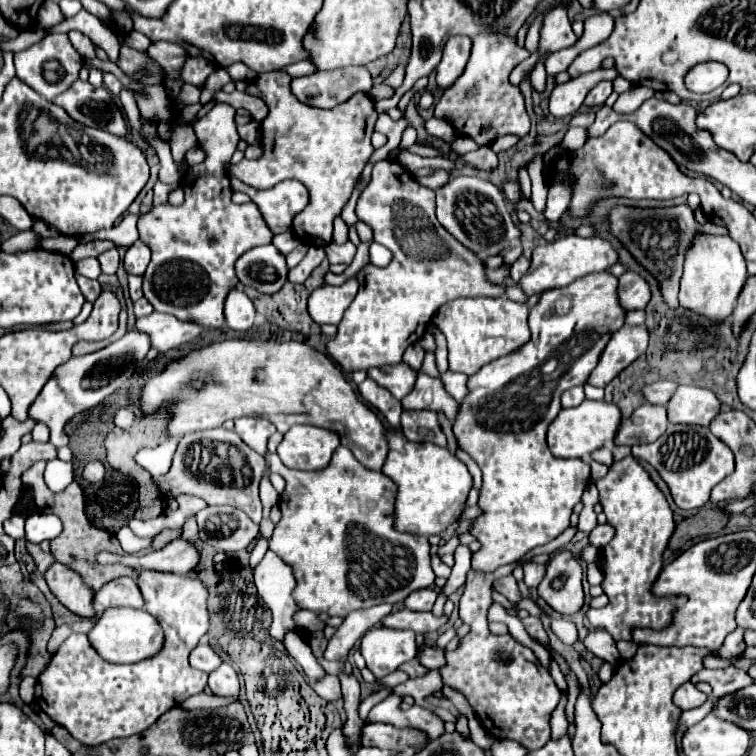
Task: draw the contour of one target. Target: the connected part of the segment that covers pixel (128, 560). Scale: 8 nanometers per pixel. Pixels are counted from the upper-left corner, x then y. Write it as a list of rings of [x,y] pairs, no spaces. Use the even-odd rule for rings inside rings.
[[[174,539],[160,551],[152,551],[146,555],[110,555],[100,553],[98,559],[102,563],[118,563],[130,565],[134,569],[156,569],[156,571],[170,571],[170,573],[190,573],[200,563],[200,553],[194,545],[194,539]]]

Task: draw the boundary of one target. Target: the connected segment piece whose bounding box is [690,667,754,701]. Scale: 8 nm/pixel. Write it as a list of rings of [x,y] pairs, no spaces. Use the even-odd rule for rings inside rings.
[[[728,667],[728,669],[702,669],[698,671],[692,679],[692,683],[698,683],[698,681],[706,681],[714,687],[714,699],[718,701],[720,697],[726,697],[726,695],[732,695],[748,685],[752,685],[752,677],[744,671],[744,669],[738,669],[738,667]]]

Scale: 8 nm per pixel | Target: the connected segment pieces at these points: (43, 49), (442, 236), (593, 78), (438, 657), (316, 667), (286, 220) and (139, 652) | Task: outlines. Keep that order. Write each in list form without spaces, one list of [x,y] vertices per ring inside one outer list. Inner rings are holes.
[[[52,33],[46,39],[42,39],[40,43],[32,45],[30,49],[14,53],[14,65],[16,65],[18,79],[22,79],[26,85],[30,85],[36,93],[46,97],[48,101],[52,101],[54,97],[64,93],[64,89],[68,89],[68,85],[72,85],[72,81],[78,79],[78,73],[84,65],[84,59],[72,47],[68,35]]]
[[[378,161],[372,171],[372,181],[362,191],[356,215],[360,221],[368,223],[374,231],[374,241],[388,247],[394,255],[392,263],[388,267],[379,268],[367,264],[360,273],[355,274],[358,279],[359,289],[354,301],[344,313],[342,323],[338,325],[338,333],[334,339],[326,343],[328,355],[348,373],[354,373],[358,369],[370,369],[370,367],[384,367],[384,365],[396,365],[402,361],[402,355],[406,347],[414,345],[422,339],[426,325],[434,317],[436,309],[444,305],[446,301],[452,301],[456,297],[502,297],[506,293],[504,285],[494,285],[486,279],[486,265],[484,261],[472,253],[470,249],[464,249],[460,241],[456,241],[436,219],[434,213],[434,191],[418,185],[418,181],[398,163],[394,161]]]
[[[616,68],[598,69],[586,75],[580,75],[576,79],[570,79],[568,83],[556,85],[552,95],[550,95],[550,113],[554,117],[570,117],[574,115],[580,105],[584,103],[584,97],[588,95],[588,91],[602,79],[610,79],[612,81],[620,76]]]
[[[420,645],[418,649],[418,657],[416,657],[424,667],[428,669],[440,669],[446,665],[446,657],[444,657],[444,651],[440,649],[434,649],[434,647],[428,647],[428,645]]]
[[[290,633],[290,635],[286,635],[284,643],[286,643],[288,653],[300,663],[300,667],[302,667],[304,673],[310,677],[310,681],[316,681],[316,679],[322,677],[324,669],[322,669],[322,665],[318,663],[318,659],[314,657],[310,645],[308,645],[306,641],[302,641],[302,637]]]
[[[230,174],[228,177],[234,191],[242,191],[250,195],[250,199],[258,205],[266,225],[272,229],[274,235],[282,231],[290,231],[294,213],[302,211],[308,205],[308,189],[296,179],[286,179],[272,189],[258,191]]]
[[[106,609],[98,619],[96,627],[88,633],[92,647],[110,663],[136,663],[154,657],[164,645],[164,631],[160,623],[146,611],[140,609]]]

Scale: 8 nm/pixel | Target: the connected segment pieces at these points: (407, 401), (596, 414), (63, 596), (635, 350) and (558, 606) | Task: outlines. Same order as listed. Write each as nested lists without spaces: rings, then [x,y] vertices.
[[[420,373],[414,391],[402,399],[402,409],[404,411],[422,411],[422,409],[444,411],[448,421],[454,421],[460,403],[452,399],[452,395],[444,389],[440,379],[432,379]]]
[[[586,399],[582,405],[572,409],[562,409],[558,417],[548,427],[548,447],[556,457],[588,457],[592,451],[604,447],[606,441],[616,437],[616,431],[622,423],[622,413],[616,405],[606,401]]]
[[[54,563],[46,571],[46,583],[58,597],[58,601],[72,613],[80,617],[96,615],[96,611],[92,609],[92,587],[88,587],[74,569],[68,569],[68,565]]]
[[[624,325],[608,341],[596,369],[590,373],[588,383],[594,387],[606,387],[622,369],[636,361],[648,347],[648,329],[646,325]]]
[[[570,551],[556,553],[548,563],[544,581],[538,585],[538,595],[562,615],[578,613],[584,607],[582,567],[578,557]]]

